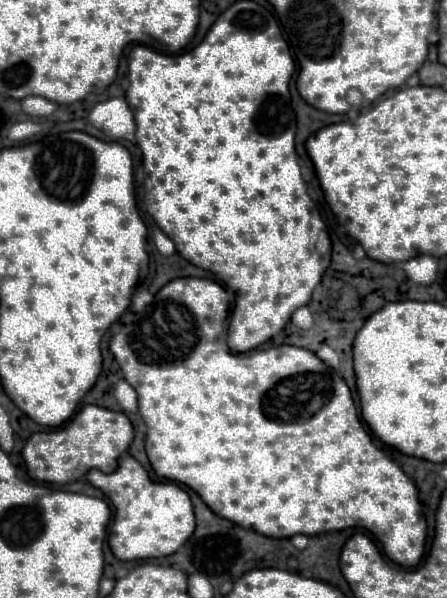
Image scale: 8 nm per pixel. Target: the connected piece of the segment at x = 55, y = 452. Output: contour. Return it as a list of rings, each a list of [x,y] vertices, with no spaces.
[[[94,404],[84,406],[68,424],[50,432],[36,432],[22,448],[28,476],[38,482],[66,484],[84,476],[90,468],[112,472],[118,456],[130,446],[134,430],[124,412],[112,412]]]

